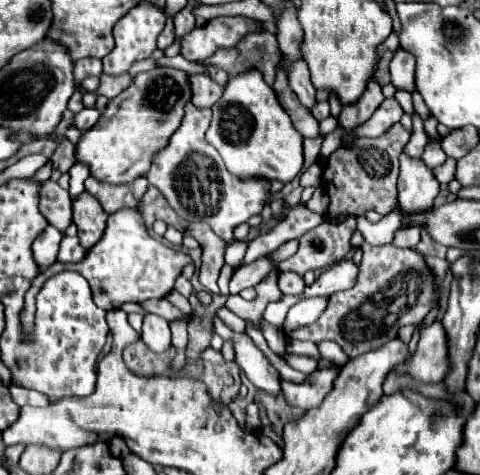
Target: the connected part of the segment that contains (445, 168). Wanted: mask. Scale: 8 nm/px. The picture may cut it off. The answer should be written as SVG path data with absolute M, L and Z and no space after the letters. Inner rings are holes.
M445 160L441 166L437 166L437 168L433 168L433 174L435 174L435 178L441 182L441 184L449 184L453 178L455 178L455 160Z

